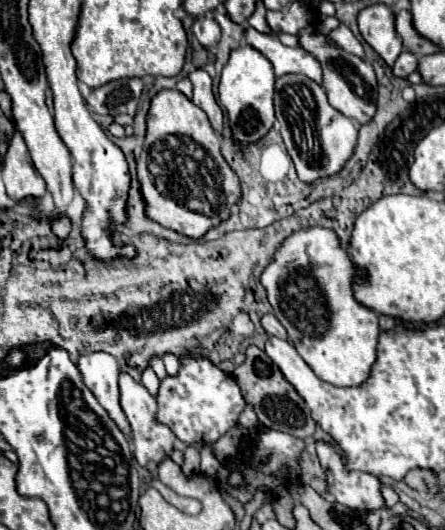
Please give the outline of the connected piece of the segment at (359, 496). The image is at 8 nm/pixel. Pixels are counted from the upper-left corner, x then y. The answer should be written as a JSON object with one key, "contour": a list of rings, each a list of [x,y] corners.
{"contour":[[[316,442],[316,452],[328,474],[328,492],[334,494],[340,504],[354,510],[374,510],[384,506],[376,476],[346,470],[342,456],[330,442]]]}

